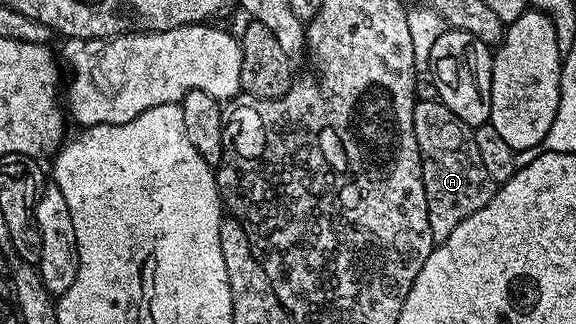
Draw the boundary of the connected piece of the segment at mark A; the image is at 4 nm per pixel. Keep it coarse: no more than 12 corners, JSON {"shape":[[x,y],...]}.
{"shape":[[416,99],[413,134],[436,244],[497,187],[472,125]]}

